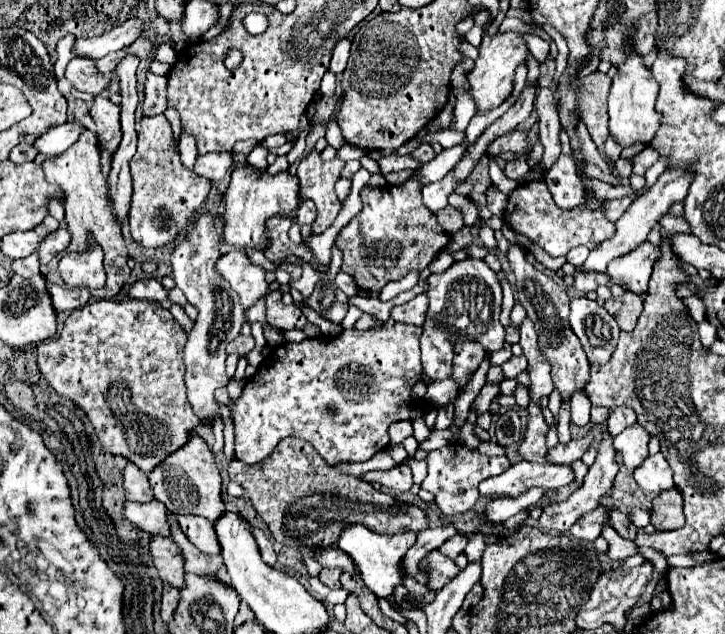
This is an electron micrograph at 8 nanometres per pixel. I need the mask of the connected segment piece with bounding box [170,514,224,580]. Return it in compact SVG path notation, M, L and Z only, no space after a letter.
M170 514L170 524L174 524L172 540L182 548L182 554L186 558L186 572L192 572L198 576L212 576L218 580L218 570L224 566L222 558L198 552L190 542L186 542L186 536L182 536L182 530L178 528L174 514Z

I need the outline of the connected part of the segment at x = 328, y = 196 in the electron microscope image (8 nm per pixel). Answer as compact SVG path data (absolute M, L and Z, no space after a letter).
M318 150L306 154L298 164L298 178L300 178L300 196L314 200L317 217L312 224L314 234L320 235L329 228L334 218L340 212L340 200L334 192L334 184L342 174L344 160L330 160L324 162Z

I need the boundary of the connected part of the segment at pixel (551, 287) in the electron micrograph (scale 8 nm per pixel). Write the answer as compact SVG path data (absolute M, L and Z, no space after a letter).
M516 242L510 244L508 248L508 264L516 276L518 300L526 308L528 316L534 320L534 326L540 338L540 348L546 354L546 360L552 364L554 386L560 390L562 398L570 398L572 392L582 390L586 386L586 374L590 374L590 362L586 358L586 352L578 344L578 338L574 336L574 332L570 332L570 326L566 324L570 314L570 306L568 306L570 298L560 284L556 284L550 276L536 270L528 262L526 250Z

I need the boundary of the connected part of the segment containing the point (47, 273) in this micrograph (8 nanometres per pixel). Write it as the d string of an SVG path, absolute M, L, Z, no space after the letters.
M66 251L58 254L56 258L53 258L50 261L50 264L46 264L46 266L40 266L40 272L42 272L42 276L44 276L48 282L52 282L52 284L58 284L58 286L62 286L62 278L60 278L60 272L58 272L58 262L64 254L66 254Z

